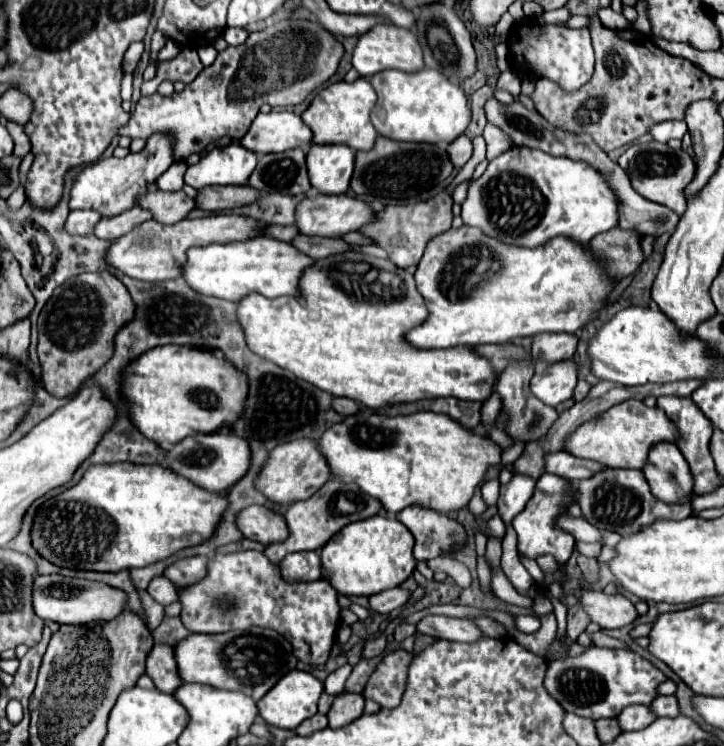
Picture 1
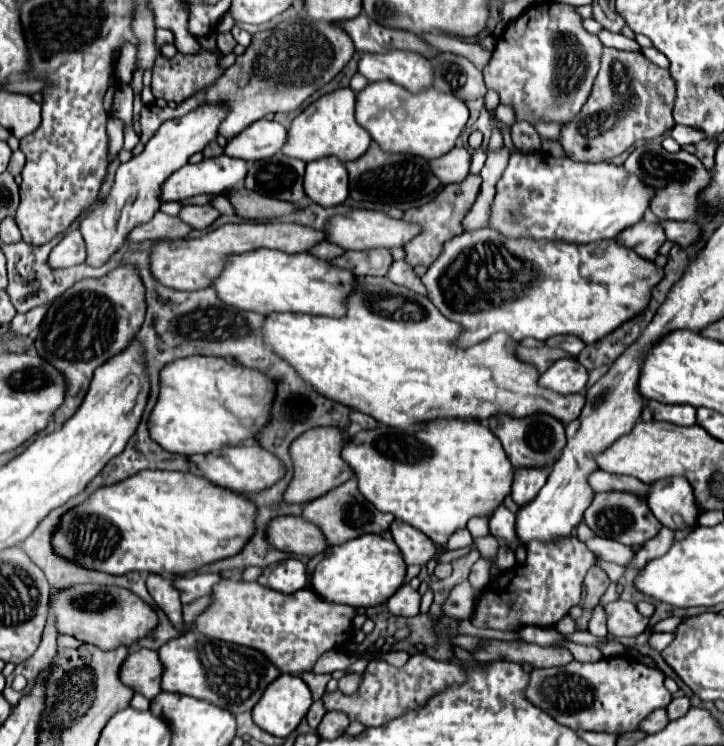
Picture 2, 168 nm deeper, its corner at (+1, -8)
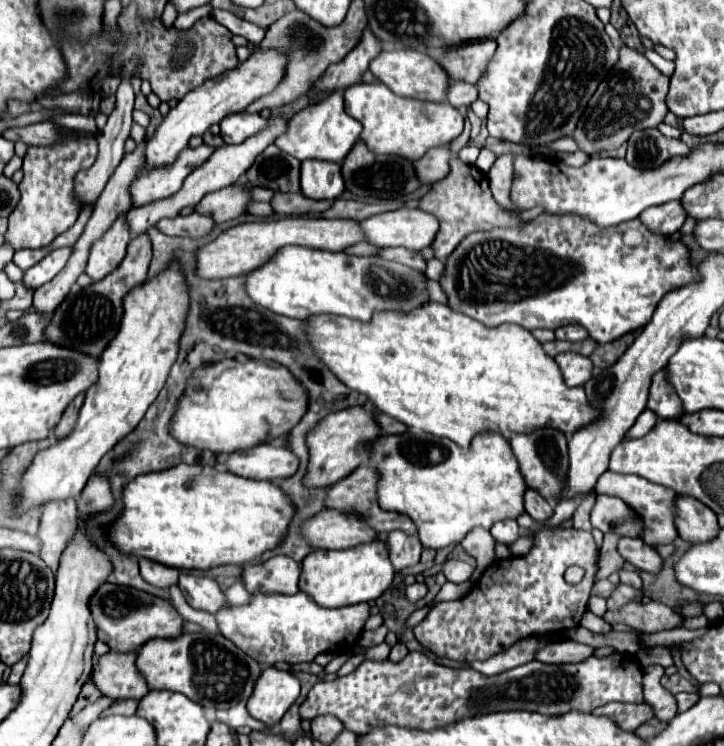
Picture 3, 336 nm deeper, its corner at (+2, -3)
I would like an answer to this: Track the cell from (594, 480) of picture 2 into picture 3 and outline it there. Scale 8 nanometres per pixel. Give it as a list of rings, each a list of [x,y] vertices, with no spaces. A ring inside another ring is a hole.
[[[605,472],[605,474],[601,474],[601,478],[595,486],[595,492],[623,498],[643,518],[643,534],[639,534],[639,538],[643,542],[647,542],[649,546],[671,544],[677,538],[677,530],[675,530],[675,498],[677,498],[677,492],[673,492],[671,488],[653,484],[653,482],[639,478],[635,474],[625,476],[625,474]]]

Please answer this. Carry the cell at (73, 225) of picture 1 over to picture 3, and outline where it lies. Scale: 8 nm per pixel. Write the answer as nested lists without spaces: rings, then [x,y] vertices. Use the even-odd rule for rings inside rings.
[[[57,248],[49,256],[45,256],[39,264],[29,268],[23,276],[23,284],[29,286],[29,290],[37,290],[39,286],[51,282],[67,264],[71,256],[71,248]]]

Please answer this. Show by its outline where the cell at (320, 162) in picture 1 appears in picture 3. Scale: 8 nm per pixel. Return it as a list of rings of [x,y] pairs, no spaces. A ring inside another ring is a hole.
[[[305,160],[301,162],[303,168],[303,196],[313,200],[335,200],[345,190],[341,166],[335,162],[323,160]]]

